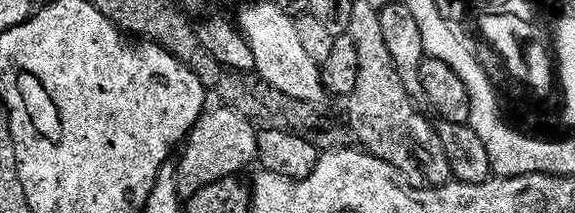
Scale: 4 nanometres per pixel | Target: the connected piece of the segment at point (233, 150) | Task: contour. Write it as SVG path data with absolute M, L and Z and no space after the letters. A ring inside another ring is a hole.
M211 111L199 123L189 141L189 144L191 143L190 150L188 158L182 162L182 180L180 179L180 192L183 197L192 197L200 190L204 190L221 180L241 177L243 175L241 172L253 160L255 163L259 159L259 129L255 128L253 122L241 116L239 112L221 111L214 113Z

